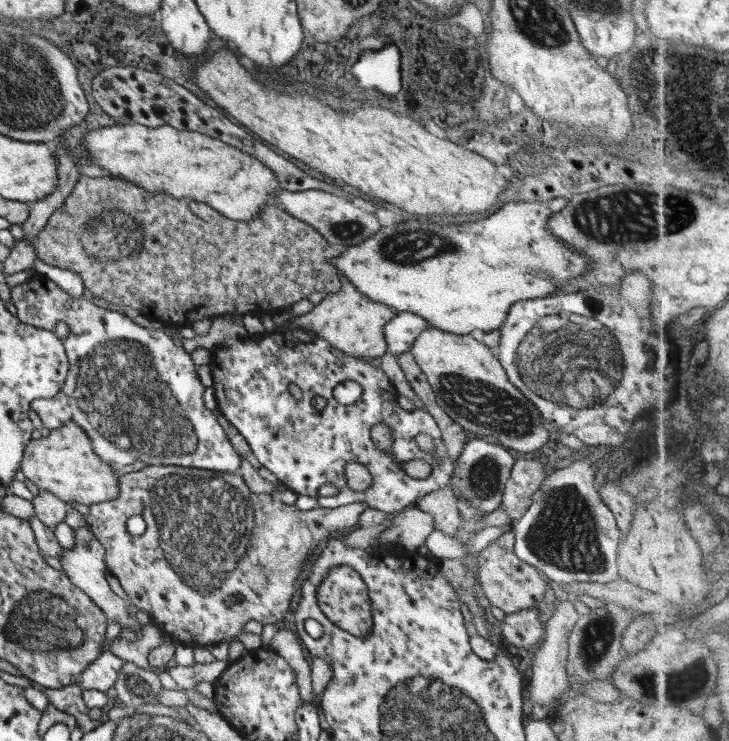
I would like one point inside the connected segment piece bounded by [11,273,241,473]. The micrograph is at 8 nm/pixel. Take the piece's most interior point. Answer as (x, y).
(135, 392)

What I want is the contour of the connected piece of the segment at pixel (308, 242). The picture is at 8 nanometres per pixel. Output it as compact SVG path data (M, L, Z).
M81 176L76 182L73 191L65 198L44 225L44 228L35 236L33 242L37 258L47 265L58 268L72 270L83 278L85 288L88 288L95 297L106 300L107 303L117 304L121 307L131 306L134 310L139 310L148 319L164 321L167 326L191 326L199 319L215 320L221 315L264 315L268 310L291 306L299 300L304 300L314 294L314 292L324 292L324 294L334 294L341 287L341 276L339 270L329 262L331 258L339 255L331 244L309 224L302 222L280 210L274 205L262 207L257 217L250 220L239 221L226 218L223 214L215 211L209 204L198 202L191 198L172 198L166 194L146 194L142 188L122 182L122 180L110 180L110 178L88 178Z

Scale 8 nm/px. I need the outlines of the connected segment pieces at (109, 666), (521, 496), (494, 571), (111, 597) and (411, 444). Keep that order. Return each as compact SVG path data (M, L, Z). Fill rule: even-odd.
M110 650L103 651L99 658L82 672L79 682L80 688L83 688L84 691L100 690L100 692L106 692L118 680L124 661L126 660L118 658Z
M531 455L530 459L523 459L521 456L511 469L503 490L501 507L511 519L512 525L524 516L531 505L533 494L547 475L544 463L535 455Z
M492 541L478 555L479 583L484 589L486 598L491 605L502 609L504 613L518 613L532 609L543 600L546 593L547 579L540 570L518 559L514 550L502 547Z
M86 524L74 531L74 549L62 549L62 557L58 560L70 582L78 586L98 608L102 609L107 620L115 620L121 628L131 628L138 637L143 635L143 625L135 616L130 615L126 602L114 594L107 583L106 572L108 570L105 564L105 549L102 547L102 542L98 541L93 530L90 529L90 525Z
M276 328L271 333L265 332L259 336L248 336L247 339L228 339L228 341L226 341L224 345L220 345L221 347L219 347L216 351L210 351L211 361L209 362L209 366L212 369L213 388L215 390L217 408L221 410L226 420L228 420L228 422L230 422L234 428L237 428L238 432L244 436L246 442L248 442L250 445L254 456L256 456L256 458L259 460L261 466L265 466L272 474L274 474L274 476L277 476L279 482L284 485L286 489L293 490L298 495L318 497L319 506L322 508L338 508L352 504L354 502L361 502L366 503L367 508L369 507L373 508L374 510L382 510L382 512L386 512L389 516L397 514L399 511L403 511L406 508L414 506L418 500L420 500L423 496L426 496L428 493L436 492L445 486L449 486L451 482L451 476L453 475L454 460L448 454L447 448L445 447L445 444L442 440L441 430L439 429L438 423L434 420L433 416L430 416L430 414L428 414L428 412L426 412L424 409L415 412L410 412L402 409L400 405L398 405L397 400L400 395L396 392L396 389L394 389L394 385L392 385L392 382L388 379L388 377L386 377L386 375L384 375L382 371L380 371L380 369L376 369L376 367L370 365L371 359L358 358L357 356L348 356L347 354L336 350L333 348L333 346L330 346L330 343L327 340L324 340L322 337L316 337L316 335L312 335L312 333L308 334L307 330L296 328L294 329L293 333L293 337L296 339L294 339L294 341L287 342L286 339L284 339L281 331ZM338 360L344 361L343 367L340 367L338 364L336 364ZM346 380L353 380L362 387L362 394L360 395L360 398L358 398L358 400L355 400L352 404L347 405L340 404L333 395L334 387L338 386L340 383ZM292 383L298 385L300 387L300 390L303 392L303 400L300 400L300 402L296 401L296 399L294 399L294 397L292 397L292 394L288 391L288 384ZM315 396L322 396L322 398L325 398L326 402L328 402L322 411L316 411L316 409L314 409L310 403L312 398ZM374 424L386 424L386 426L389 426L393 430L392 448L390 448L390 450L380 450L376 447L376 444L372 443L372 439L370 438L370 430L372 430L372 426L374 426ZM417 434L431 435L436 446L436 456L440 456L442 459L441 462L436 462L436 460L434 460L434 456L430 452L422 451L422 449L418 447L416 444ZM410 460L424 460L424 462L428 462L428 464L430 464L433 471L425 479L414 479L407 475L404 469L402 469L402 464L404 464L404 462L410 462ZM348 463L361 464L364 468L368 469L368 472L370 472L370 474L373 476L373 482L371 482L371 485L366 490L356 492L347 485L347 480L345 477L345 466ZM323 484L332 484L332 486L338 490L338 492L336 492L336 495L328 497L319 496L318 490L320 490L320 487Z

